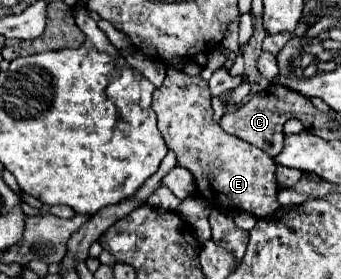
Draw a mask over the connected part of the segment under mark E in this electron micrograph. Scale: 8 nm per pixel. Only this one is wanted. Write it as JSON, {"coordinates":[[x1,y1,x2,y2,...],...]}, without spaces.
{"coordinates":[[169,69,163,85,153,93,153,111,157,113,157,127,167,143,167,147,177,155,177,165,191,171,195,179,195,189,211,207,219,211,247,211,255,217,267,217,279,209,277,201,277,179,273,159,259,147,245,143,233,135,227,135,213,119,211,109,211,91,207,81,199,75,189,77,179,69]]}

